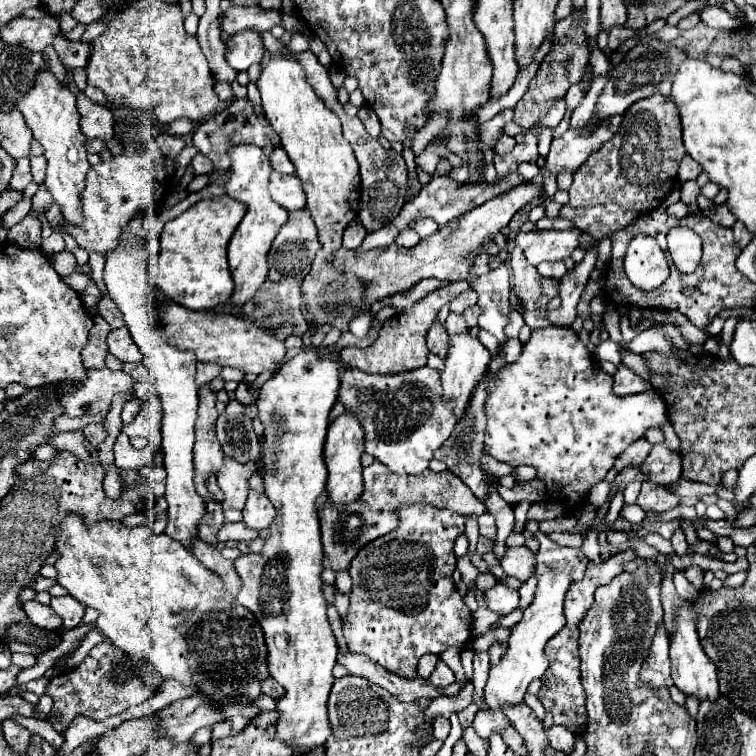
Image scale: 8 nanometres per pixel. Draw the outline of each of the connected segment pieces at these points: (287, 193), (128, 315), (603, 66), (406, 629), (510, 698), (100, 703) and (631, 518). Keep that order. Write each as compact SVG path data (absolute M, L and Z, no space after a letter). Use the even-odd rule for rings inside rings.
M274 170L274 174L270 174L268 188L270 188L274 202L278 202L288 212L294 212L306 206L306 194L296 176L286 176Z
M146 238L140 240L144 248L136 248L136 244L120 244L116 250L106 254L104 266L104 284L108 288L110 298L120 308L126 320L126 328L132 334L132 340L144 354L144 366L154 374L154 382L158 386L164 420L162 420L162 452L164 452L164 468L168 472L166 478L166 502L168 502L168 528L166 534L178 540L186 550L192 552L192 542L198 536L200 520L206 516L206 502L198 496L194 488L194 466L192 466L192 448L194 448L194 422L198 410L198 386L194 382L196 376L196 356L188 350L178 350L170 346L162 338L162 330L152 326L152 308L150 308L150 280L146 276L148 268L148 244Z
M598 46L592 48L592 56L590 56L590 64L592 64L592 72L594 74L606 74L610 68L608 58L602 54L602 50Z
M404 504L398 510L398 528L376 538L368 546L360 548L350 562L352 592L350 608L342 618L342 632L346 644L356 654L366 654L372 662L384 670L412 680L416 678L418 658L424 654L442 654L448 646L464 646L472 630L472 614L466 608L462 596L456 592L452 574L456 570L454 540L464 534L464 516L452 510L440 510L432 506Z
M540 531L534 536L540 542L540 550L536 556L536 560L538 560L538 564L536 564L536 578L538 578L536 596L534 596L532 606L524 610L524 618L512 628L506 656L500 660L498 666L490 668L488 684L484 690L484 696L486 696L486 702L490 704L490 710L486 710L486 712L480 710L476 720L474 720L474 730L482 738L490 738L492 732L502 732L510 724L510 720L504 716L500 704L502 702L512 702L512 704L522 702L528 684L536 678L542 678L544 672L548 670L544 646L566 624L566 618L564 618L566 592L570 590L570 586L574 582L580 582L584 578L584 570L588 564L588 560L580 549L556 544Z
M104 640L104 642L96 644L90 650L90 654L86 656L86 660L80 666L72 668L72 672L62 672L50 680L50 684L46 688L46 694L50 694L54 700L54 706L50 712L50 724L58 732L64 732L68 728L68 724L72 722L72 718L78 714L84 714L92 720L104 720L104 718L120 714L136 704L142 704L152 696L152 692L144 686L144 682L140 678L130 676L124 682L124 686L116 686L114 682L110 682L110 678L108 678L110 666L114 660L122 660L122 658L124 658L124 652L118 650L112 642Z
M625 504L621 509L621 516L630 523L638 524L645 520L646 514L637 504Z

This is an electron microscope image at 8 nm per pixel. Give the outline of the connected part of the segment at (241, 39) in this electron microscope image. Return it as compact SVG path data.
M244 30L226 40L226 60L238 72L248 70L252 64L260 62L262 56L264 44L258 30Z

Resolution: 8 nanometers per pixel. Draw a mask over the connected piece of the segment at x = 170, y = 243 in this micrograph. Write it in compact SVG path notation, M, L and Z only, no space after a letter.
M218 196L218 198L200 200L194 206L190 206L186 212L182 212L178 218L166 222L162 230L162 250L160 250L160 260L158 260L156 286L170 300L174 300L176 304L188 310L210 310L220 304L226 304L234 290L234 282L232 282L228 260L226 260L226 248L236 226L242 222L244 214L246 214L246 206L242 202L232 200L228 196Z

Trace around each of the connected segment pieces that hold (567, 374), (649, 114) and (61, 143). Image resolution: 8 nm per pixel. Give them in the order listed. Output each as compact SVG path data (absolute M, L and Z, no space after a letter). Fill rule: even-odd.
M546 326L532 330L530 340L524 344L522 354L510 366L504 366L496 374L496 382L488 386L486 412L486 432L484 450L500 462L512 466L534 466L536 476L546 484L546 492L564 504L566 510L578 510L590 492L590 488L604 480L608 470L614 466L616 458L638 438L644 436L648 428L660 428L668 416L666 406L658 392L646 390L628 398L612 394L612 376L602 370L592 352L580 342L580 338L570 328Z
M652 94L628 108L622 128L612 142L606 142L576 170L568 190L570 200L562 206L560 216L594 238L610 236L666 198L668 190L676 184L676 170L684 156L686 150L676 104L670 96Z
M40 70L40 74L36 74L36 86L32 86L32 90L28 90L24 98L20 98L16 108L24 114L28 128L32 130L34 138L44 148L44 156L48 160L44 184L48 186L56 204L60 206L64 218L70 224L82 222L80 190L84 190L84 178L90 164L86 160L88 156L84 148L86 138L80 130L80 114L76 110L76 96L68 90L68 86L58 82L50 70Z

